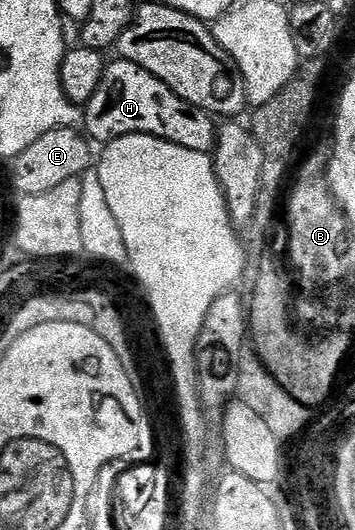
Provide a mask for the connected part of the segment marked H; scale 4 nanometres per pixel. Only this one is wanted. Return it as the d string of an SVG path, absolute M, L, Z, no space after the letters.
M120 57L114 60L106 66L95 97L83 107L83 127L90 140L98 139L98 144L104 145L124 135L153 135L192 151L209 153L216 148L219 127L214 116L183 101L147 69Z

